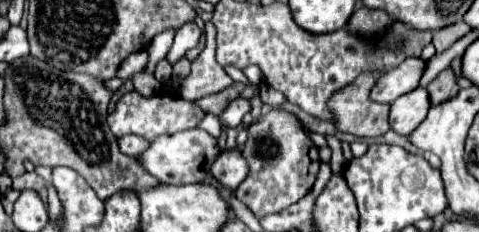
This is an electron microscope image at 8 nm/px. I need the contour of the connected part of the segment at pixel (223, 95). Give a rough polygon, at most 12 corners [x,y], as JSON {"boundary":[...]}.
{"boundary":[[243,85],[201,97],[197,103],[205,113],[221,113],[225,103],[239,95]]}

